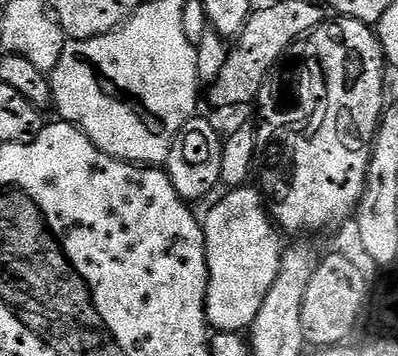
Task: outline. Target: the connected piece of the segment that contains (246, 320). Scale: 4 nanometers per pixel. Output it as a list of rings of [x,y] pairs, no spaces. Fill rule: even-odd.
[[[241,186],[225,191],[225,196],[202,216],[208,259],[208,293],[204,309],[209,325],[216,332],[247,333],[254,318],[258,318],[258,310],[262,310],[262,302],[266,302],[266,294],[270,294],[270,286],[274,286],[274,278],[278,278],[278,270],[282,266],[282,254],[286,244],[285,241],[280,241],[281,229],[274,223],[266,207],[265,197],[253,188]]]

